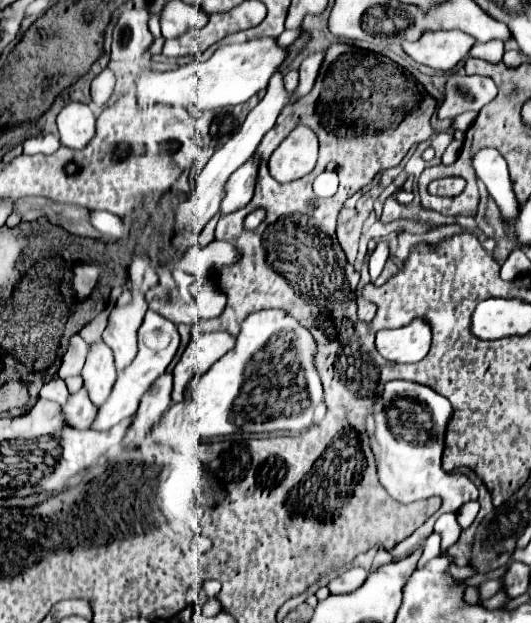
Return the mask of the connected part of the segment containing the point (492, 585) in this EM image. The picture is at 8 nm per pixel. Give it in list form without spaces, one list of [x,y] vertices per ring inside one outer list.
[[[485,581],[485,583],[481,583],[481,599],[489,599],[495,593],[499,593],[503,589],[501,583],[503,581]]]

